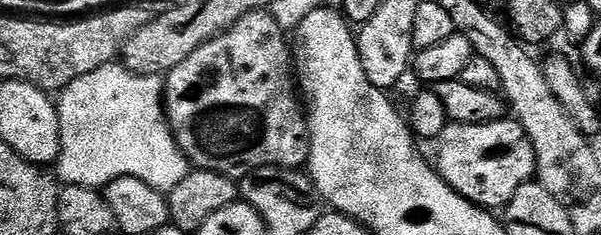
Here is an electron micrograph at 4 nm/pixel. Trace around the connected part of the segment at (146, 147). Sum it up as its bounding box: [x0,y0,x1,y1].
[57,63,189,191]

